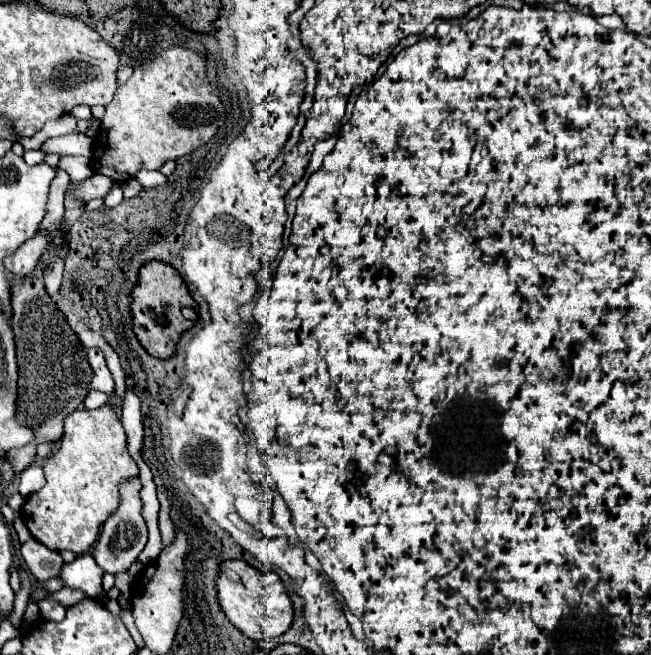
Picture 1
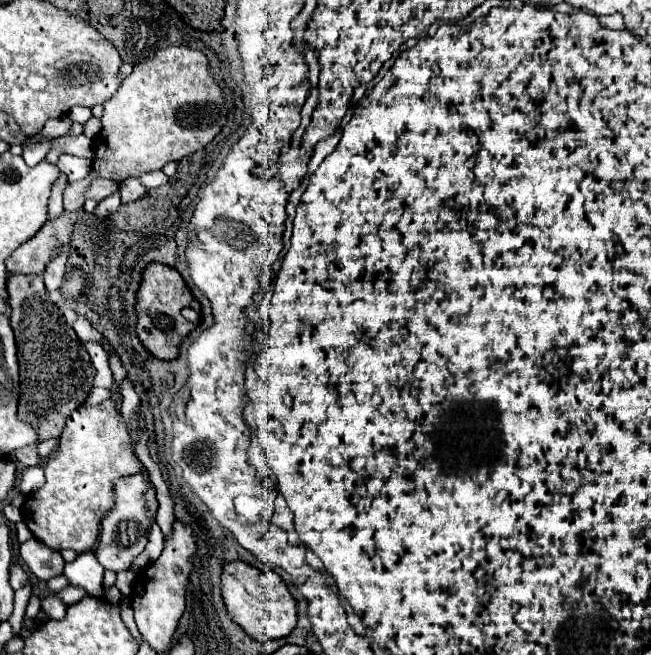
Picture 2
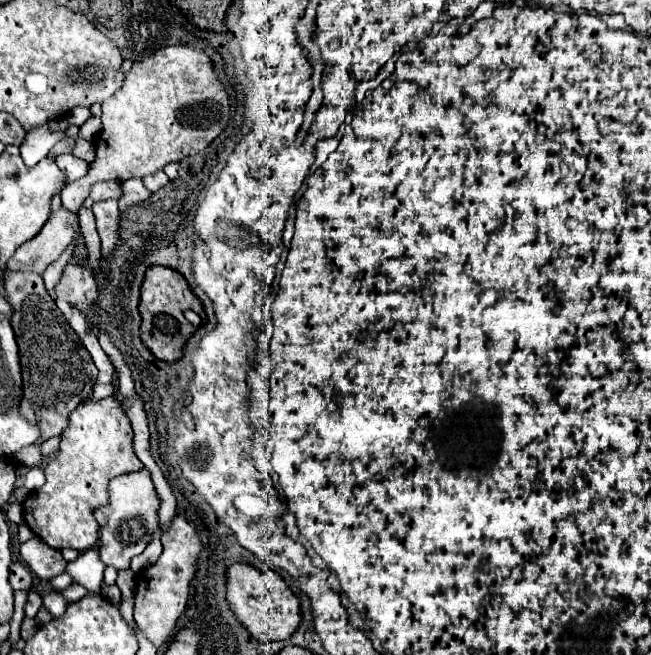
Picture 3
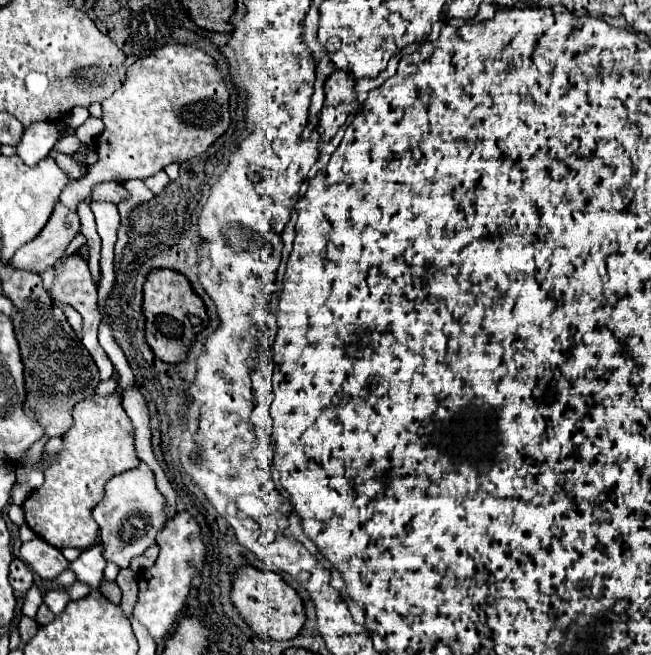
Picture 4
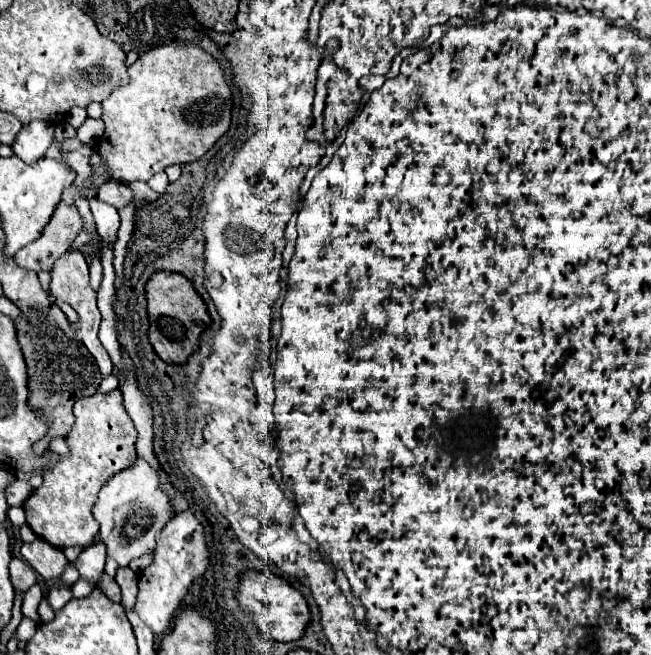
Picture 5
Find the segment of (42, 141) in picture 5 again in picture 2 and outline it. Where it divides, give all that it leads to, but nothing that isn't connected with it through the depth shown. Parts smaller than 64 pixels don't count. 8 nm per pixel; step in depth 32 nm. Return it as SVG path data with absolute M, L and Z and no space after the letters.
M50 138L38 140L38 144L32 146L32 148L24 146L24 154L22 154L22 158L24 158L24 162L26 162L28 166L34 166L36 162L42 162L42 160L46 158L48 148L50 148Z

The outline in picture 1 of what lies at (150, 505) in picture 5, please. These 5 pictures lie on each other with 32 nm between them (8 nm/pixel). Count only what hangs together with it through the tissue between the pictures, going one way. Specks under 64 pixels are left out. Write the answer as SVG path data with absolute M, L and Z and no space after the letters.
M132 478L128 482L124 482L120 496L120 508L104 522L102 532L98 536L96 546L92 548L92 558L96 560L96 564L108 572L108 574L118 574L118 572L126 572L130 568L130 564L140 556L140 552L144 550L146 542L148 542L148 530L146 530L146 522L140 514L142 510L142 500L140 500L140 478Z

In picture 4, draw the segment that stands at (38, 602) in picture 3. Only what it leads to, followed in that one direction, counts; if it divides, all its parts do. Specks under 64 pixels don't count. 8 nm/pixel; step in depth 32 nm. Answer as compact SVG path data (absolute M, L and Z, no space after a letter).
M32 586L28 592L26 592L26 598L24 598L24 608L22 608L22 614L24 616L30 616L30 618L36 618L36 612L42 604L42 594L36 586Z

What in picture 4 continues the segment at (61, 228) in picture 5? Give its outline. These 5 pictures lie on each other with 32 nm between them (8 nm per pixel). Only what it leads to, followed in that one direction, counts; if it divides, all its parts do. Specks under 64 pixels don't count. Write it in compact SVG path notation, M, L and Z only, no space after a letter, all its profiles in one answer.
M60 204L54 208L42 232L34 240L18 248L18 252L10 260L10 266L42 274L48 266L58 262L58 258L78 232L80 232L78 214Z

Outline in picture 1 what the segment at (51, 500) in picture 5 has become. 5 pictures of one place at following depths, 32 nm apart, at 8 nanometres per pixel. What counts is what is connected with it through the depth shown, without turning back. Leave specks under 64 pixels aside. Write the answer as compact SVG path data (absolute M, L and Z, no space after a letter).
M104 404L98 410L84 410L84 408L74 410L66 420L66 430L58 450L46 458L44 474L46 474L46 486L26 498L24 504L26 514L22 514L26 528L38 542L56 552L70 550L76 556L90 552L102 524L120 504L120 486L126 480L138 476L138 466L126 450L126 434L116 412L108 404Z

